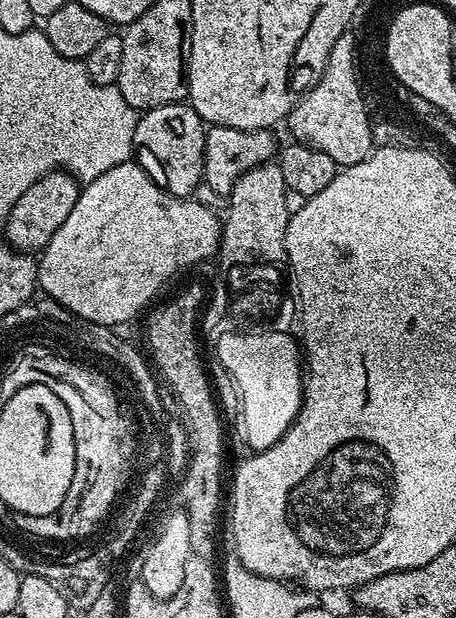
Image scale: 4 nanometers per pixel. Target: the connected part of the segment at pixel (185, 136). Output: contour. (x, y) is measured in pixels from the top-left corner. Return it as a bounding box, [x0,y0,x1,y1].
[134,102,205,198]

